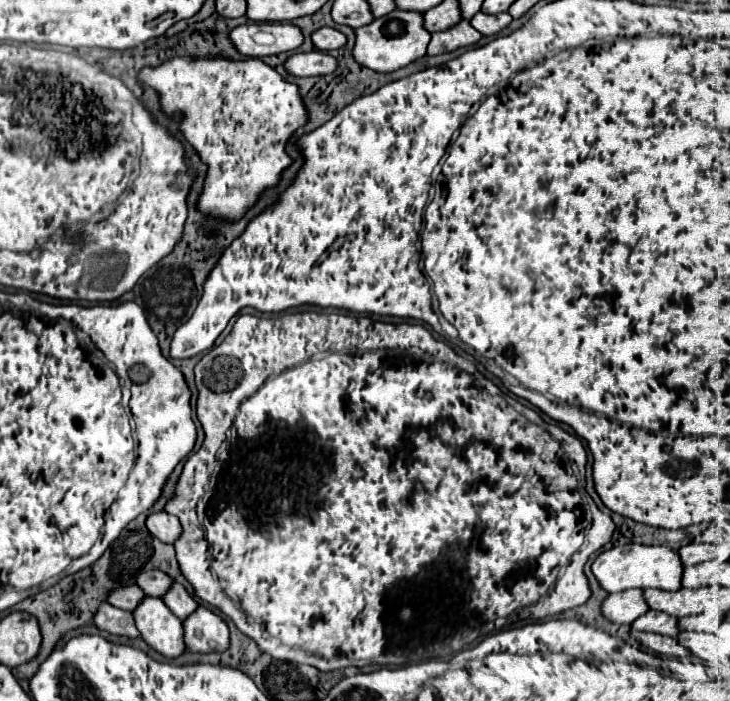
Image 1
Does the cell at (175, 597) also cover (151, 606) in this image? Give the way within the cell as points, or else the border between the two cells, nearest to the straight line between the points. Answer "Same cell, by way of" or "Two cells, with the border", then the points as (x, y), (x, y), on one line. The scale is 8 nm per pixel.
Two cells, with the border (161, 598), (162, 602), (171, 610), (171, 613), (173, 613), (173, 615), (176, 615), (179, 619), (182, 620)

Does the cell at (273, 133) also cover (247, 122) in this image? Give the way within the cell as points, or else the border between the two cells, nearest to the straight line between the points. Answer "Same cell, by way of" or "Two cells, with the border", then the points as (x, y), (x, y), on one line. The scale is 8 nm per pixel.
Same cell, by way of (268, 140), (254, 148)

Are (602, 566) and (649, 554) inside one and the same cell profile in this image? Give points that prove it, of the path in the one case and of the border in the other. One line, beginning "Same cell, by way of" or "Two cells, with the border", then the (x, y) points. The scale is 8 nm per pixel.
Same cell, by way of (625, 562)

